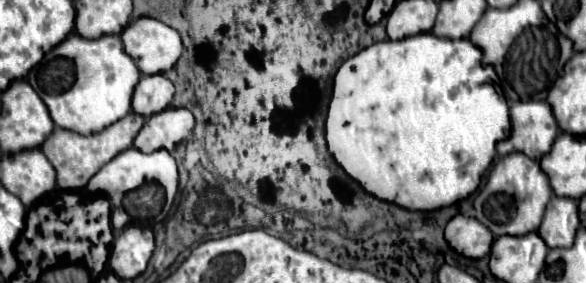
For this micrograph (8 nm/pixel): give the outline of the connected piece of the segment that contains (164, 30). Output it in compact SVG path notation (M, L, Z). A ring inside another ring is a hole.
M138 18L128 24L122 34L124 52L136 62L142 74L158 74L170 70L180 54L180 34L156 18Z

